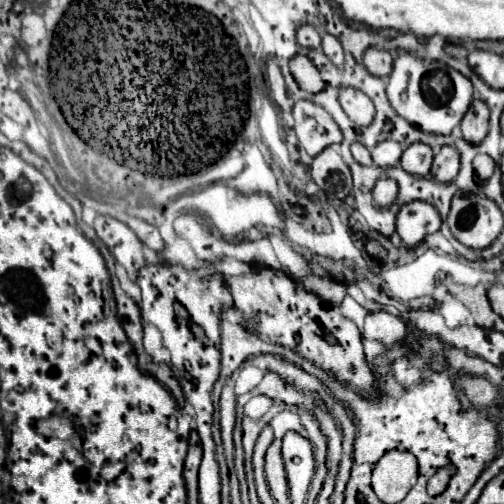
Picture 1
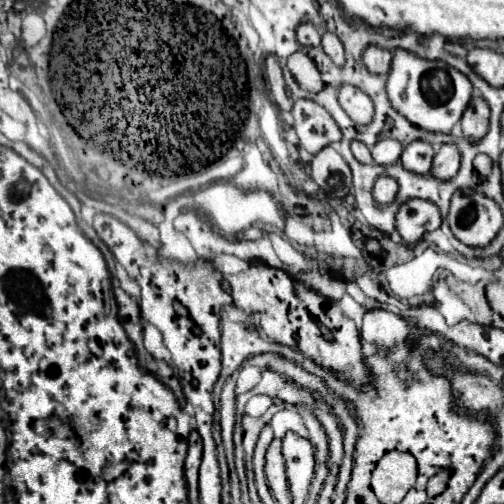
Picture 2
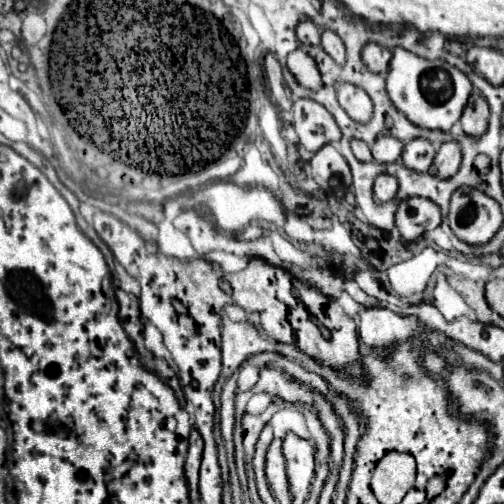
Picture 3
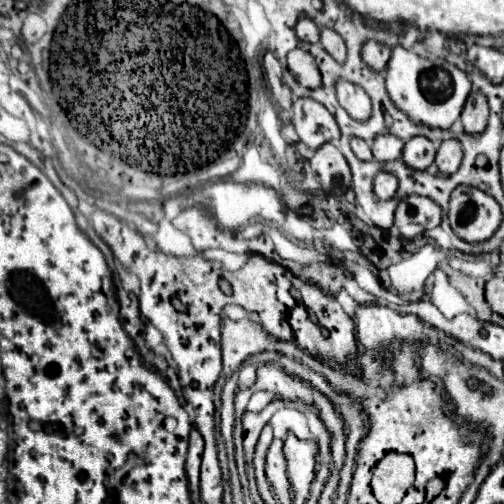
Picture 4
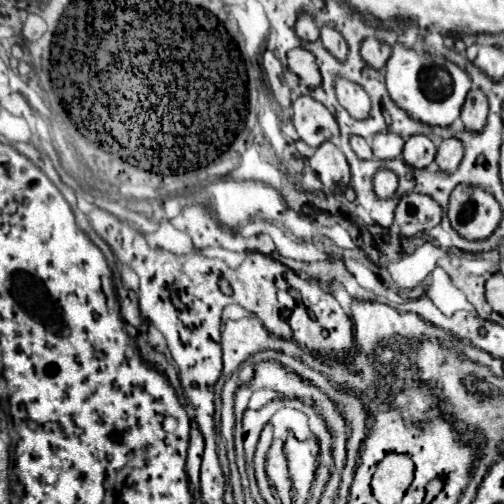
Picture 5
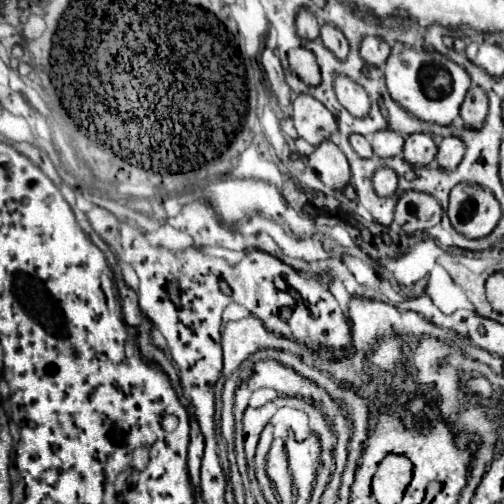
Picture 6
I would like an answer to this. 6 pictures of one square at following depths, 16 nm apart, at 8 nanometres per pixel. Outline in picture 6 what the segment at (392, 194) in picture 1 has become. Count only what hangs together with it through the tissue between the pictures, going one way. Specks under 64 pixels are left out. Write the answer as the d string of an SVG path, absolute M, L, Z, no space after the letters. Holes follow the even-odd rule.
M378 168L374 174L374 190L380 198L392 196L398 188L398 176L390 168Z

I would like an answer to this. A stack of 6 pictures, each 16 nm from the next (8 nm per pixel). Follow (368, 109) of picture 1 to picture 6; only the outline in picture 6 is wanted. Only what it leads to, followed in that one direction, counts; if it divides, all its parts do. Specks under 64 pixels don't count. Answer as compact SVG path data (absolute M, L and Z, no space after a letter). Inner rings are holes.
M336 76L334 80L334 90L336 90L336 98L338 102L354 116L354 118L364 118L370 112L370 98L366 94L366 90L348 80L346 76Z

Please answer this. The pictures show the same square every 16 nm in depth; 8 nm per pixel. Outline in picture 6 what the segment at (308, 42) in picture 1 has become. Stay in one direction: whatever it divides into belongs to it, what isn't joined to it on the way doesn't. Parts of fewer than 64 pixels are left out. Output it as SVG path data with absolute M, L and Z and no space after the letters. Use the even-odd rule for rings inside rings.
M308 10L300 12L300 16L296 18L296 30L298 30L298 36L306 38L306 40L316 40L320 34L320 28L316 24L314 14L310 14Z

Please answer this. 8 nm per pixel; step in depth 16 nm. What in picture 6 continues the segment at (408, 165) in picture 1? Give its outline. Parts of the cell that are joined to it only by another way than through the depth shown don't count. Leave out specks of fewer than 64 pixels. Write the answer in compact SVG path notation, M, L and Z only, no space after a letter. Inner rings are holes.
M412 134L412 136L408 136L408 140L404 144L402 156L412 166L428 166L436 158L436 144L430 136Z

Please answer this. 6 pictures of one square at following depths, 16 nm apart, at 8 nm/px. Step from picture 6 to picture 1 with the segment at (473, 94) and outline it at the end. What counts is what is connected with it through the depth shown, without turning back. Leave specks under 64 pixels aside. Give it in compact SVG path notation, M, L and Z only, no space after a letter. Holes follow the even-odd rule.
M474 100L462 120L462 136L470 144L480 144L488 134L488 108L482 100Z

